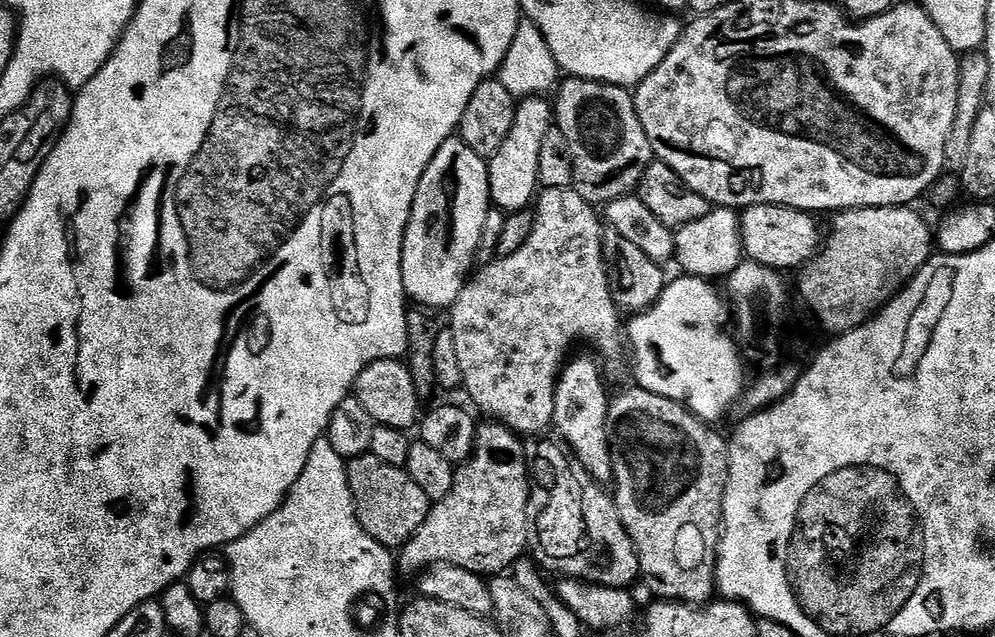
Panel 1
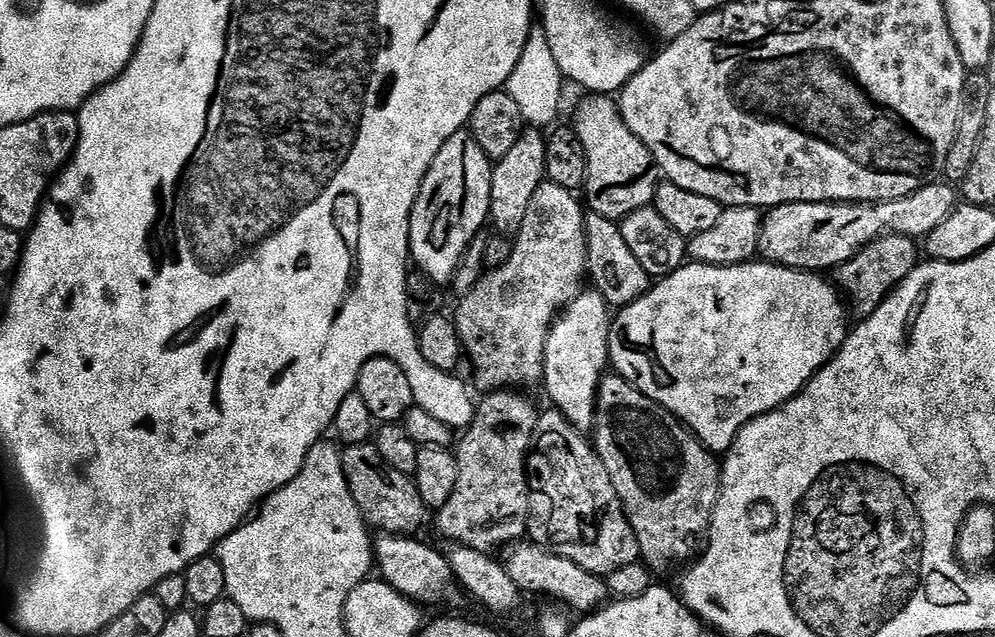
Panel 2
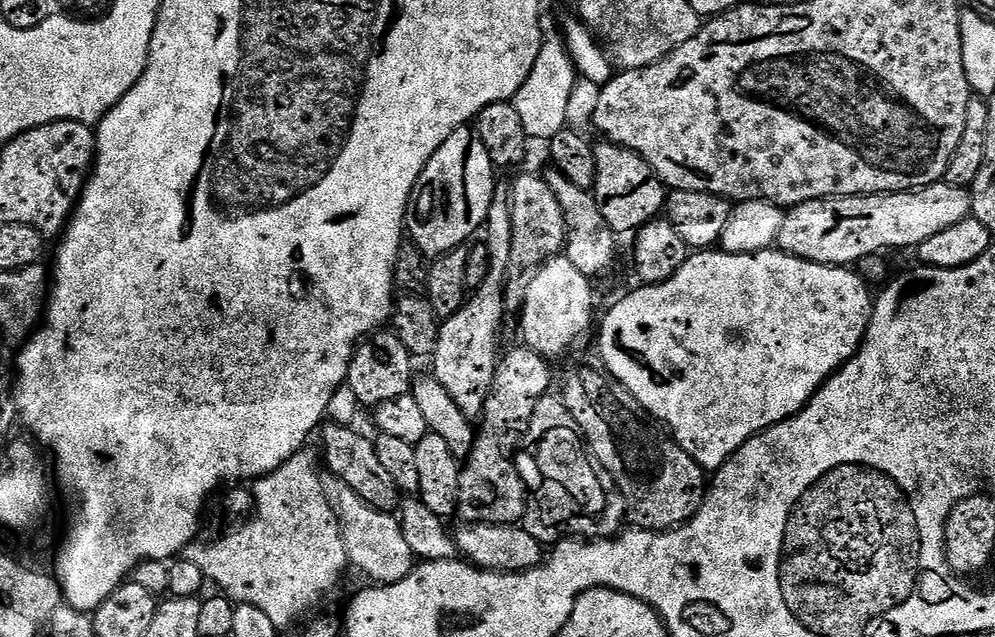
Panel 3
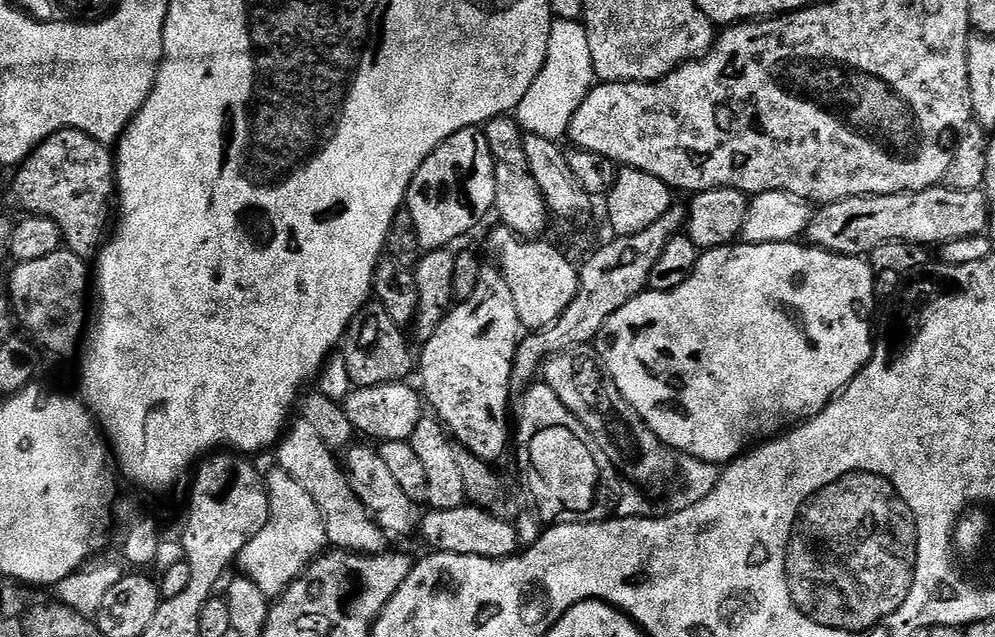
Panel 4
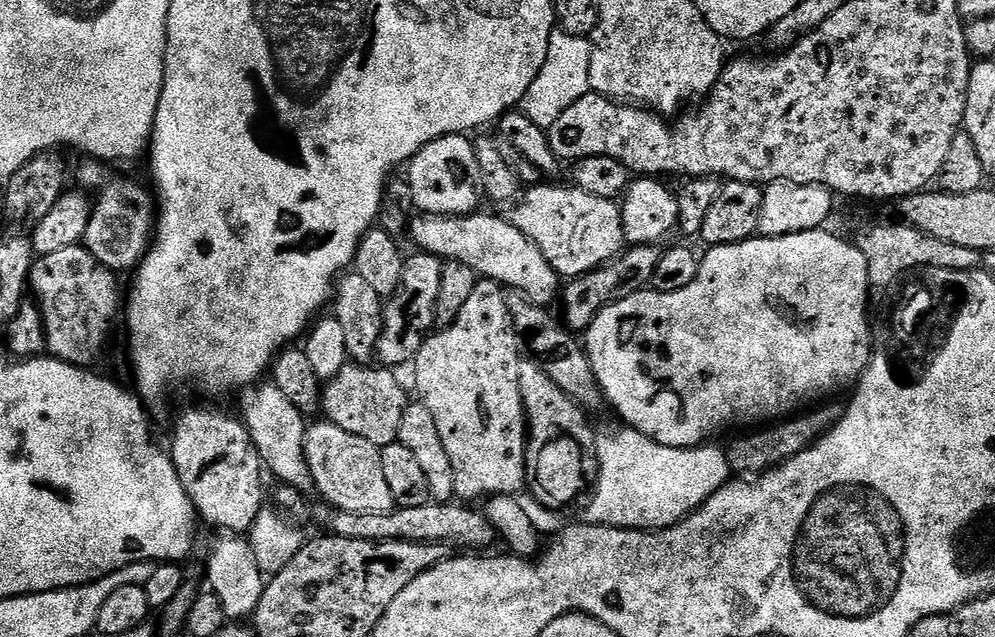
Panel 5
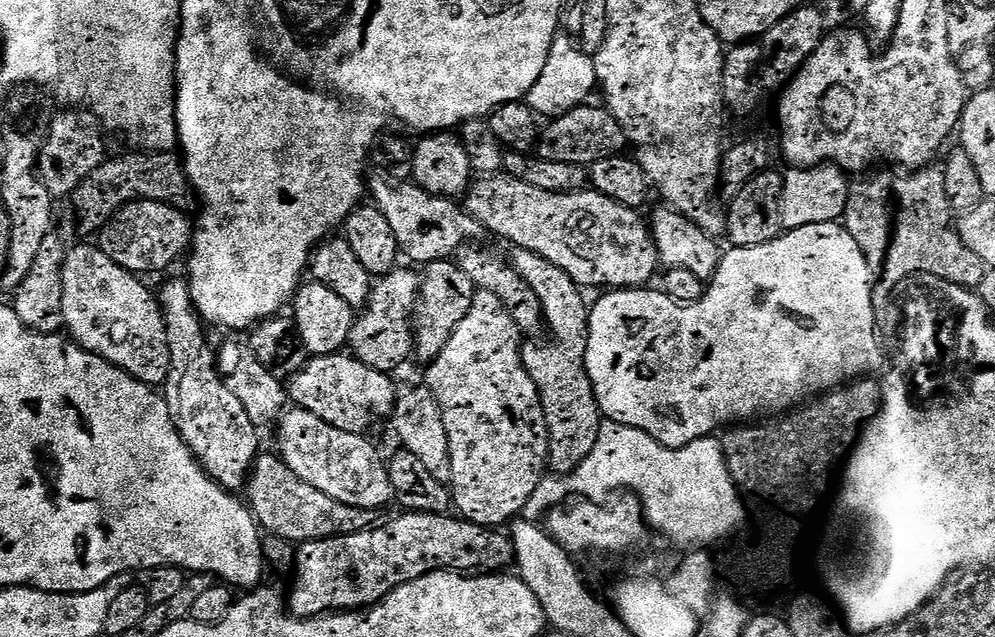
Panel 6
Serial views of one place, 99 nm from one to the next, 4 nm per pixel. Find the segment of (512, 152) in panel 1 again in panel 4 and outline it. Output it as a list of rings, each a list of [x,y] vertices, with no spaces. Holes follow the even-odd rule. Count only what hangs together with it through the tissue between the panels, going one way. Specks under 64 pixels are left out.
[[[484,266],[480,270],[478,286],[474,286],[474,294],[459,301],[449,311],[448,317],[440,323],[438,330],[434,330],[432,337],[423,341],[421,348],[424,349],[418,352],[418,388],[427,407],[434,413],[435,419],[448,429],[459,447],[470,450],[487,462],[502,459],[508,448],[508,399],[514,393],[512,367],[521,339],[522,325],[518,318],[518,306],[514,306],[514,294],[510,294],[506,278],[499,267]]]

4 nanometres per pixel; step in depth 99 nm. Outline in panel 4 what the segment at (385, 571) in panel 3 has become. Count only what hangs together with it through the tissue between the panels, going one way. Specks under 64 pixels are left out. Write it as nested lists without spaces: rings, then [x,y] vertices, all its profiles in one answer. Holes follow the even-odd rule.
[[[303,416],[296,419],[287,425],[275,449],[276,460],[280,463],[277,464],[279,471],[290,474],[290,478],[294,478],[298,486],[302,486],[302,490],[314,498],[318,510],[324,513],[328,542],[333,549],[363,552],[365,556],[376,556],[385,551],[389,547],[389,537],[352,491],[348,477],[342,471],[341,461],[332,457],[335,456],[333,449],[322,442],[310,421]]]

